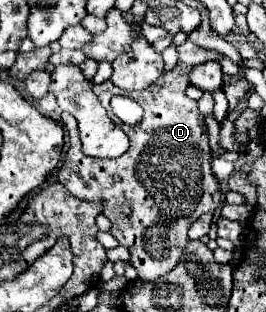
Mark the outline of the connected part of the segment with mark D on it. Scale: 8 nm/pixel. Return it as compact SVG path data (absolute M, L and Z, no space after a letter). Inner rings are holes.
M187 39L184 44L180 44L178 48L178 66L172 72L164 72L158 82L154 82L150 88L142 90L142 92L128 92L128 90L120 90L116 88L110 80L104 82L102 86L94 86L94 94L98 96L98 100L102 102L102 106L106 110L110 110L110 98L120 94L120 96L128 96L132 100L136 100L142 108L144 108L144 120L138 126L128 126L122 124L114 114L110 114L110 118L122 126L122 130L128 134L130 138L130 148L112 160L96 160L90 158L86 154L82 154L82 144L80 144L80 136L78 136L78 122L70 116L70 114L62 114L62 124L68 132L68 150L64 156L62 166L58 168L58 180L70 190L70 194L88 200L88 202L98 202L102 200L104 204L104 216L110 218L112 222L112 236L120 242L120 246L128 248L130 252L130 264L136 268L138 272L138 280L146 280L146 282L154 282L160 276L166 276L180 260L184 246L188 244L188 228L192 226L192 222L196 218L200 218L202 214L210 214L216 210L216 206L222 202L222 186L220 182L214 178L212 170L210 170L210 146L208 146L208 130L206 130L206 122L204 122L204 114L198 110L198 104L194 100L190 100L184 90L186 86L190 86L188 82L188 72L192 66L202 64L206 60L218 58L218 54L214 50L204 50L200 46L196 46L192 41Z

